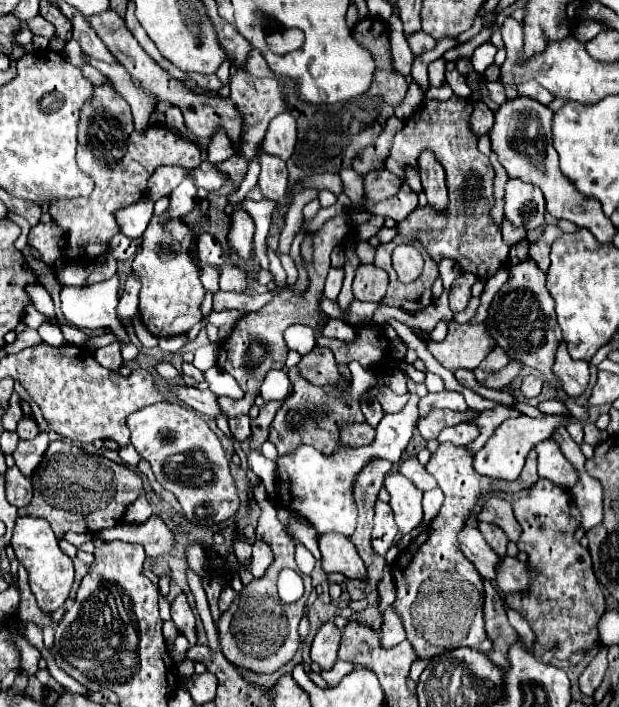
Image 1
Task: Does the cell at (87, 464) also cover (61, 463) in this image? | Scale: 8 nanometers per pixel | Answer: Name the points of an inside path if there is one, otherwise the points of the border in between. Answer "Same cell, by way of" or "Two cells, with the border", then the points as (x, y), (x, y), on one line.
Same cell, by way of (74, 464)

